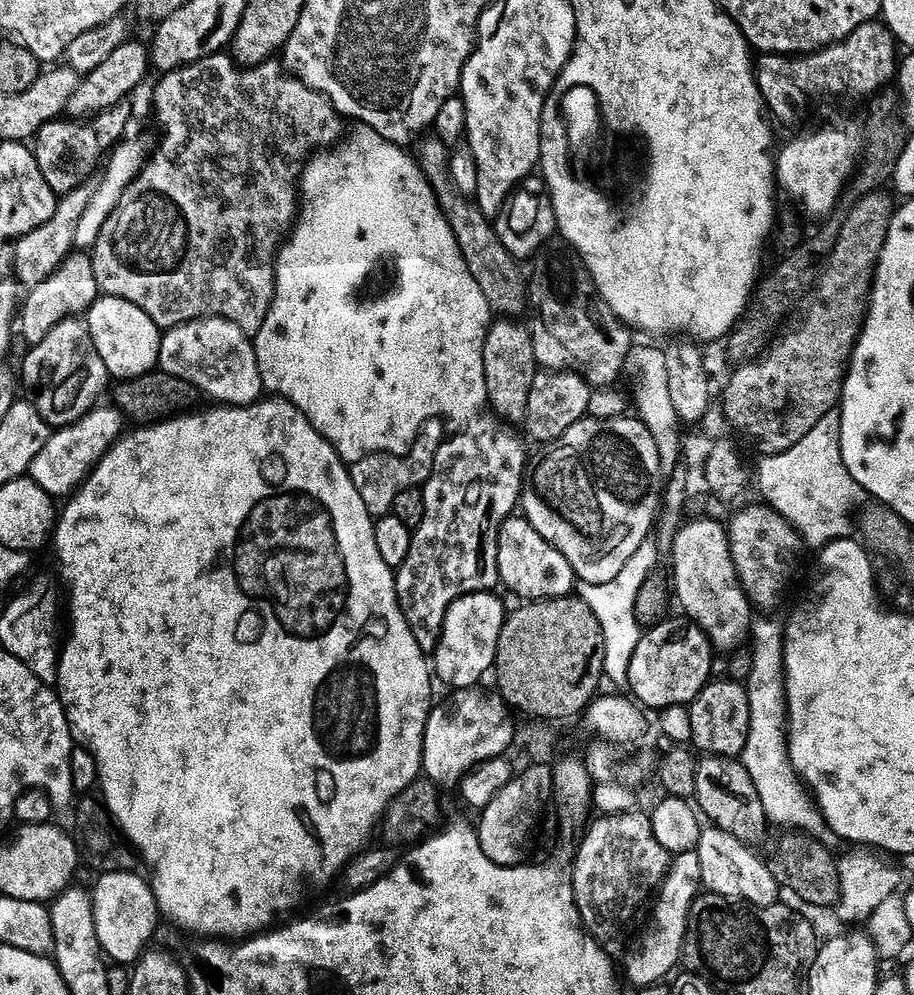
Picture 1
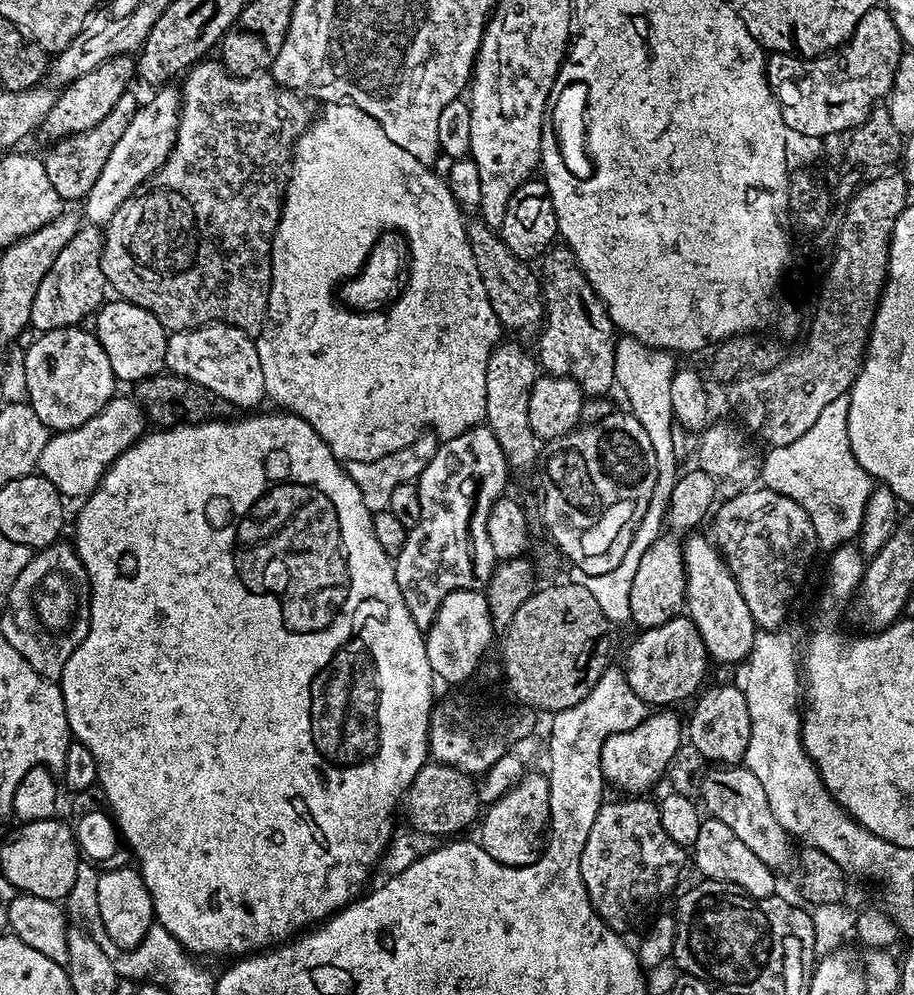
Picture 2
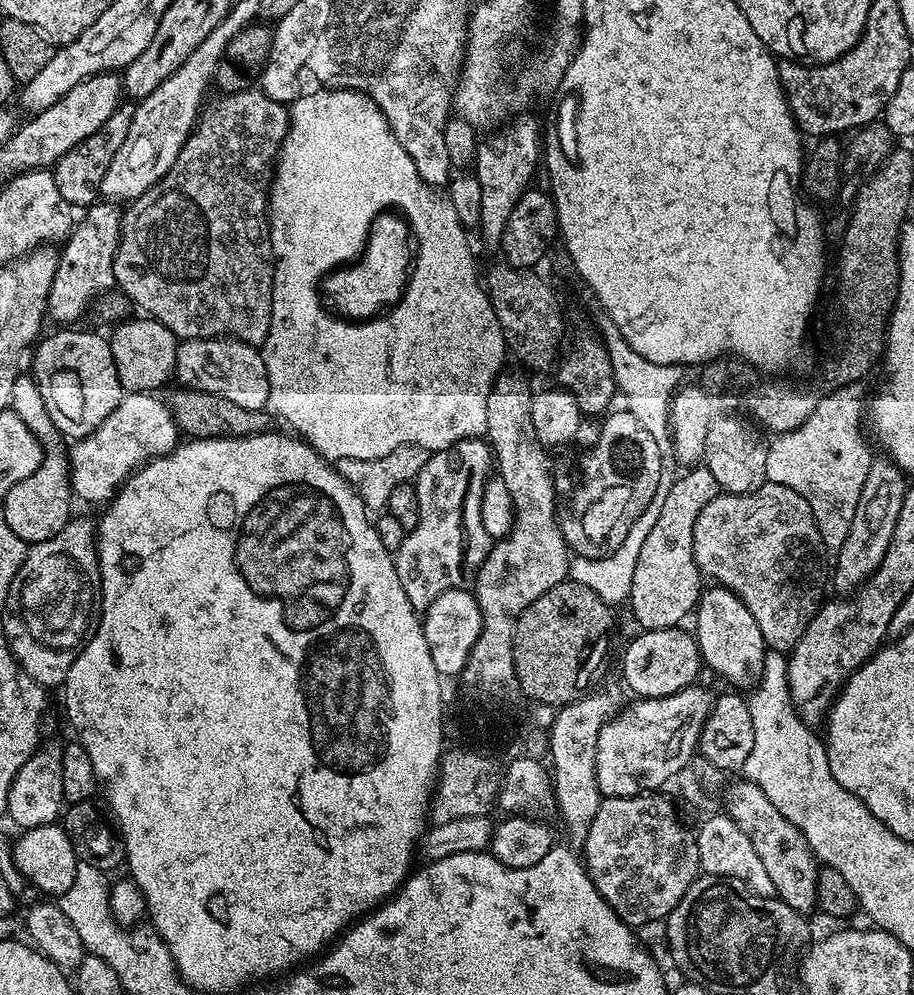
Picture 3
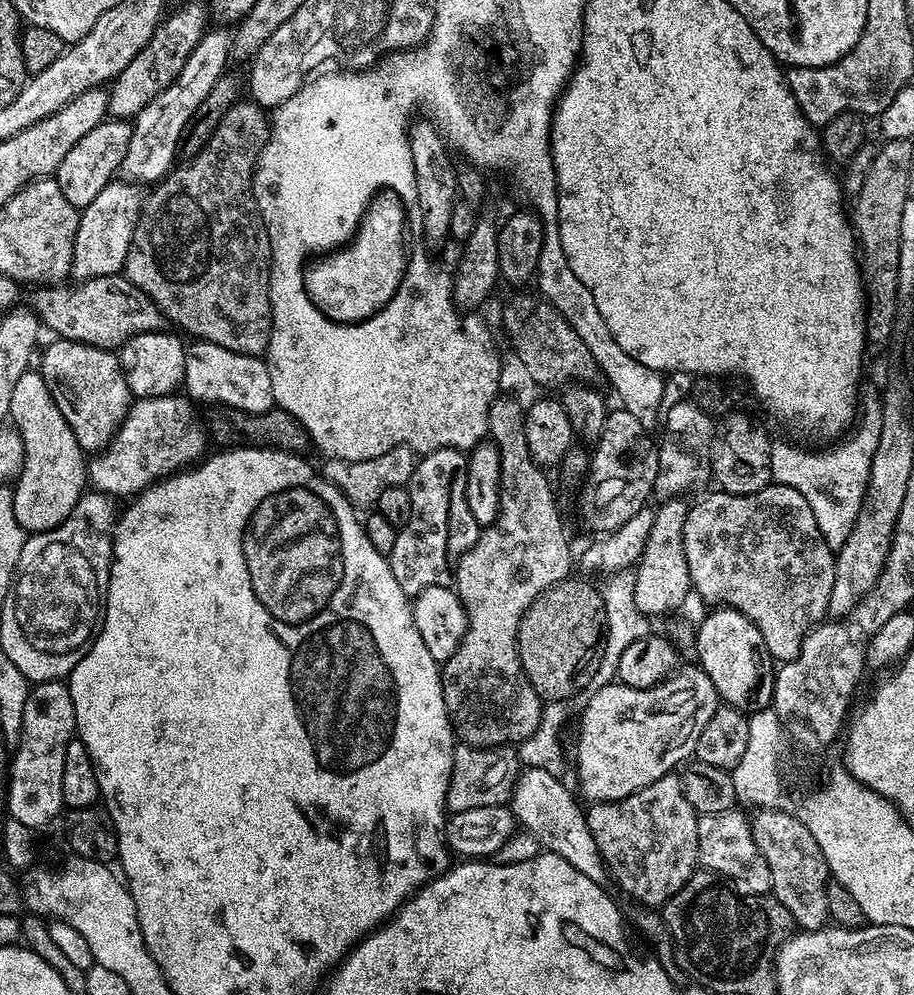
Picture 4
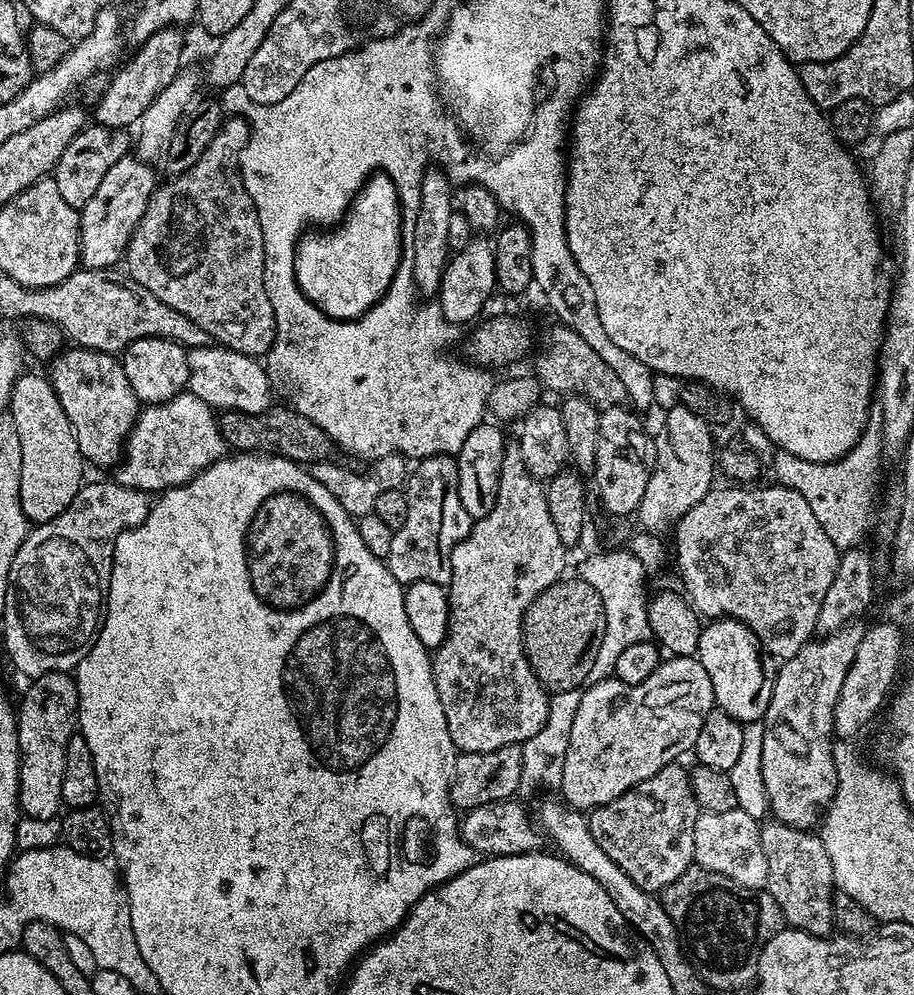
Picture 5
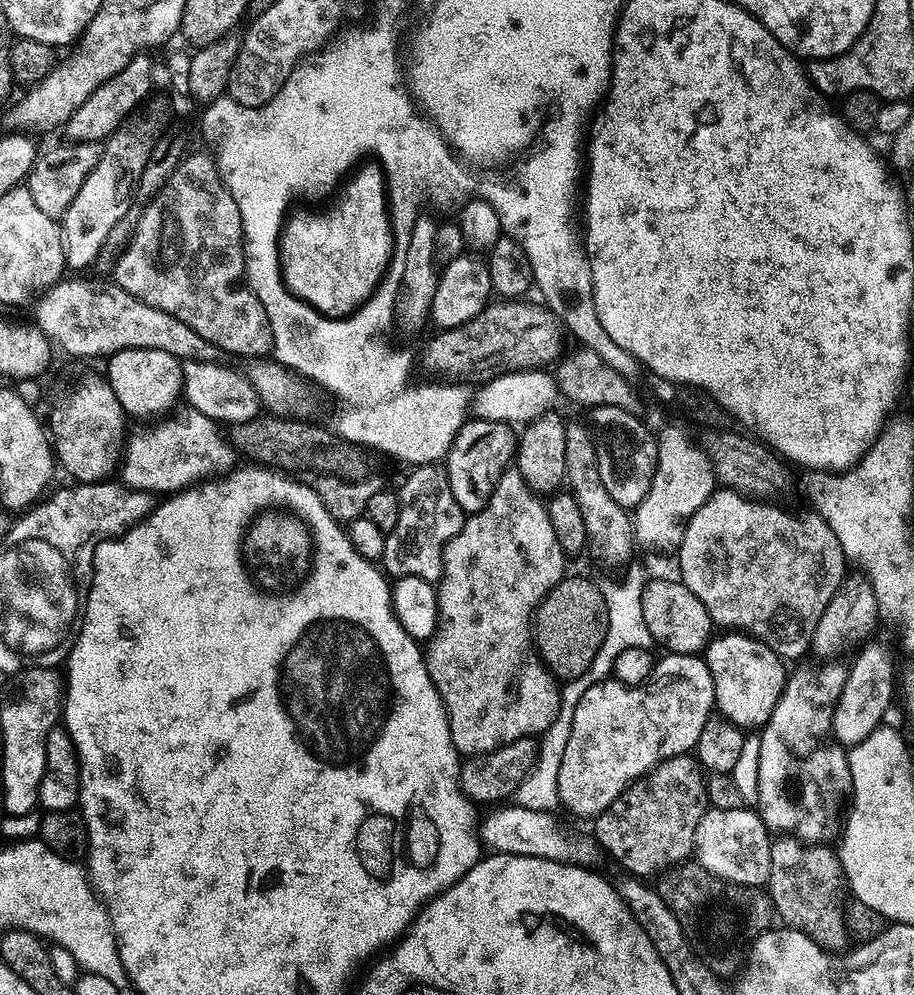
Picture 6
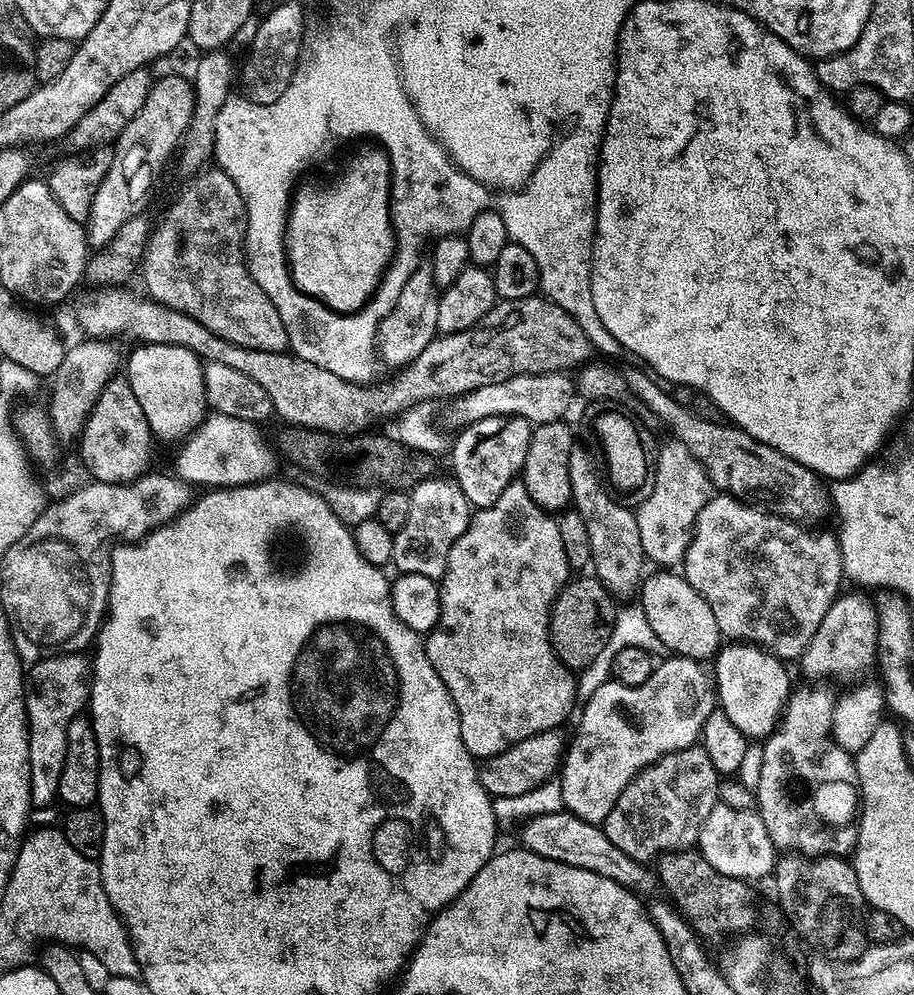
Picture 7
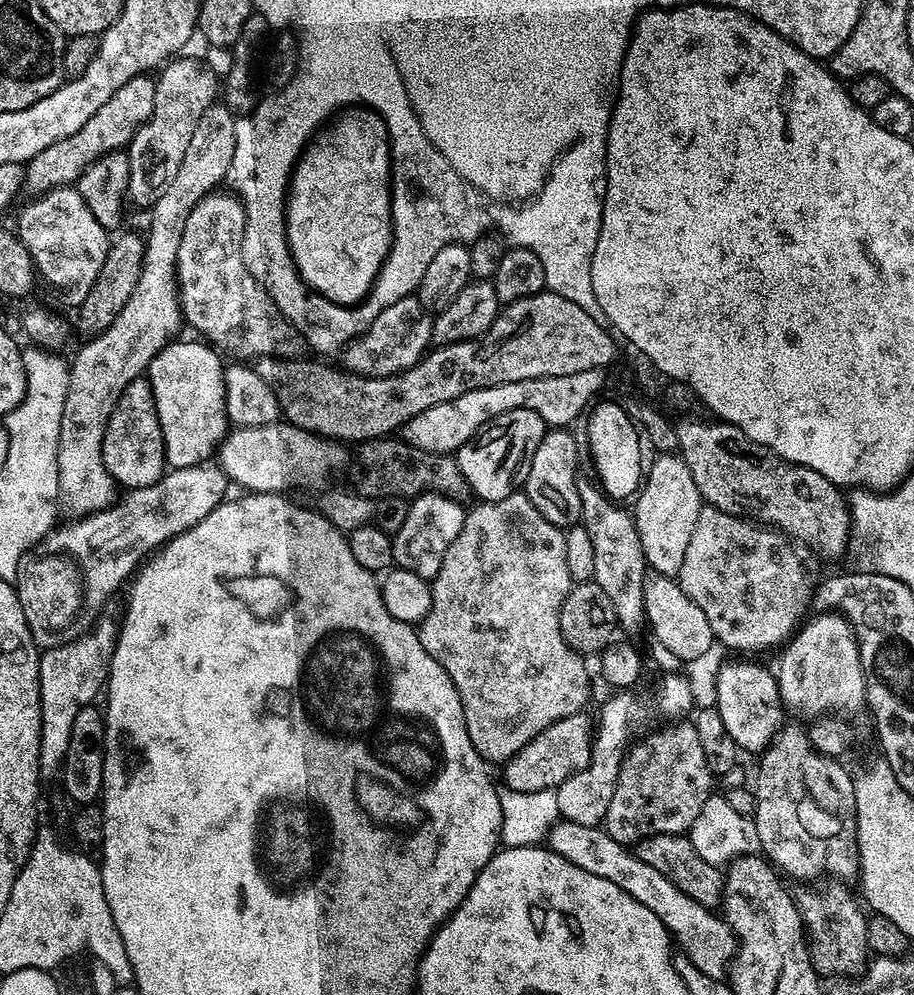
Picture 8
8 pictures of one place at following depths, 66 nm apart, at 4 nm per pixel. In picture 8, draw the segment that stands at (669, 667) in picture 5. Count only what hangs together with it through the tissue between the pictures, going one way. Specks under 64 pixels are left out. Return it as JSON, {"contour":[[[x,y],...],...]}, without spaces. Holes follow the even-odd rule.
{"contour":[[[678,672],[665,673],[661,678],[656,688],[646,694],[632,690],[613,693],[603,704],[599,714],[596,714],[591,762],[583,770],[571,775],[555,791],[563,819],[579,825],[598,826],[609,809],[621,762],[631,744],[653,727],[651,724],[658,716],[666,718],[665,720],[680,720],[687,717],[684,715],[689,711],[689,714],[693,711],[694,690],[689,680]]]}

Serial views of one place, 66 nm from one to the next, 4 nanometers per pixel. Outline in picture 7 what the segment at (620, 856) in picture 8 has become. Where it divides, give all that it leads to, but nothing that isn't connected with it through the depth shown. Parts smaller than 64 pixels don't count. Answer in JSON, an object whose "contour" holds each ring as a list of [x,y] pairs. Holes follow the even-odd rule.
{"contour":[[[565,810],[546,813],[544,816],[535,816],[529,819],[523,828],[523,847],[526,849],[528,845],[532,844],[528,851],[538,854],[542,858],[560,856],[556,863],[574,866],[581,872],[602,874],[637,894],[645,894],[644,892],[652,892],[658,888],[658,880],[653,869],[651,872],[648,866],[641,861],[632,860],[626,854],[622,854],[622,850],[618,850],[618,846],[614,846],[614,842],[610,842],[610,838],[606,838],[603,827],[583,821],[582,818]]]}

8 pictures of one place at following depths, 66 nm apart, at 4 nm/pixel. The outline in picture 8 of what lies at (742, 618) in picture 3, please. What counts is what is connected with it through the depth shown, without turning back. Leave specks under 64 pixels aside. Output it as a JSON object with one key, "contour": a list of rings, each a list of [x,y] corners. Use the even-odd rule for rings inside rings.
{"contour":[[[732,659],[736,660],[722,665],[716,676],[714,706],[722,714],[722,722],[726,722],[726,730],[730,730],[730,738],[734,738],[736,747],[745,753],[760,754],[780,735],[786,723],[784,701],[780,699],[780,681],[762,665],[751,664],[748,661],[751,659]]]}

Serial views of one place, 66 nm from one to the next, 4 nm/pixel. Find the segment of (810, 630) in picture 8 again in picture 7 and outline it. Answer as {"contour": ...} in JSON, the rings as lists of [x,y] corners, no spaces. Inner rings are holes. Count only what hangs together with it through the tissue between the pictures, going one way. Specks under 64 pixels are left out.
{"contour":[[[841,595],[826,610],[814,638],[804,647],[802,663],[816,676],[852,676],[874,660],[876,649],[876,609],[860,596]]]}

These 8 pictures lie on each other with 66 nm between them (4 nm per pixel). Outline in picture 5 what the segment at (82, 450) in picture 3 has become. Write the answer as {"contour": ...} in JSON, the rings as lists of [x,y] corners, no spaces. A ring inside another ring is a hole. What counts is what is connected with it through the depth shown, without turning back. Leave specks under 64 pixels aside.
{"contour":[[[185,390],[165,404],[147,405],[137,416],[126,445],[126,455],[115,469],[114,480],[127,488],[141,490],[153,490],[160,480],[165,480],[168,486],[187,484],[193,476],[213,467],[224,448],[226,441],[213,409],[194,392]]]}

